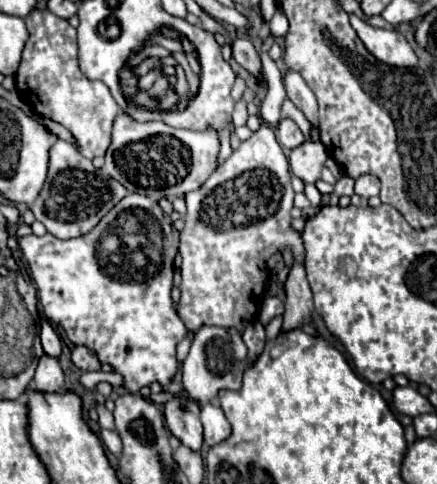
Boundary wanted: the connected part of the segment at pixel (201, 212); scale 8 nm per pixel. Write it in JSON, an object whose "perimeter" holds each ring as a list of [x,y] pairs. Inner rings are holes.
{"perimeter":[[[262,125],[248,141],[242,141],[238,151],[234,151],[230,159],[202,183],[200,189],[186,195],[186,225],[180,233],[182,297],[178,315],[188,331],[196,331],[200,325],[220,325],[226,329],[240,329],[242,333],[244,325],[248,325],[248,321],[254,321],[258,315],[258,307],[264,297],[264,285],[270,275],[266,267],[268,257],[276,251],[292,247],[294,259],[304,261],[304,245],[300,241],[300,233],[290,227],[292,199],[294,191],[290,185],[288,159],[268,125]]]}

